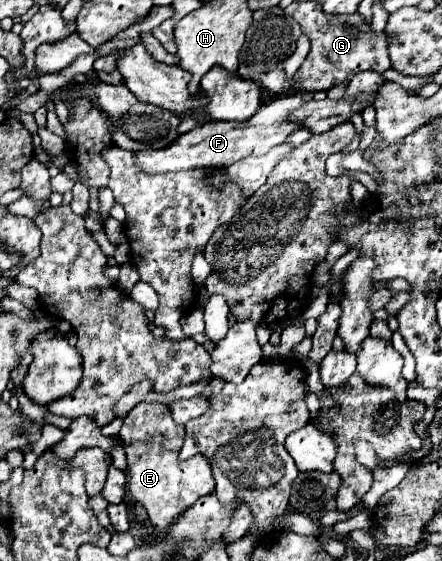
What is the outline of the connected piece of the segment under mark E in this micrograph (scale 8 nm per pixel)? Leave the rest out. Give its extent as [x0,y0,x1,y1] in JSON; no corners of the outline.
[120,402,216,528]

